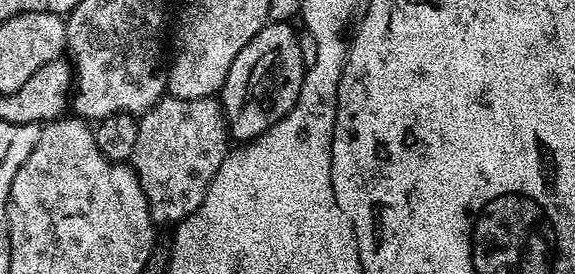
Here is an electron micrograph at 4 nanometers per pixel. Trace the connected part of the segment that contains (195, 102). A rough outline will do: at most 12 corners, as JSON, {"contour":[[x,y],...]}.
{"contour":[[162,97],[131,171],[154,224],[199,209],[225,160],[216,98]]}

